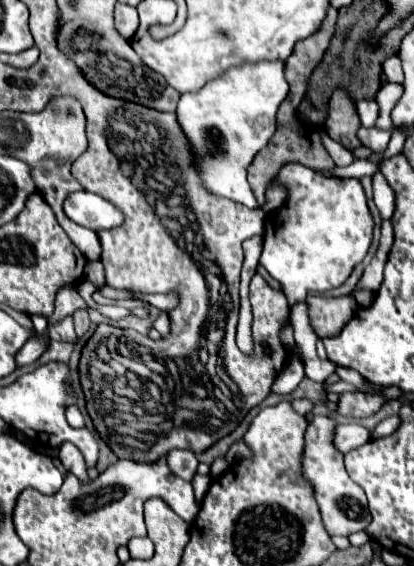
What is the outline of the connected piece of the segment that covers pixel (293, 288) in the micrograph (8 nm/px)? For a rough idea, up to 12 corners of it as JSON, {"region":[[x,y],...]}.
{"region":[[285,164],[261,266],[289,306],[339,288],[371,246],[357,178]]}

